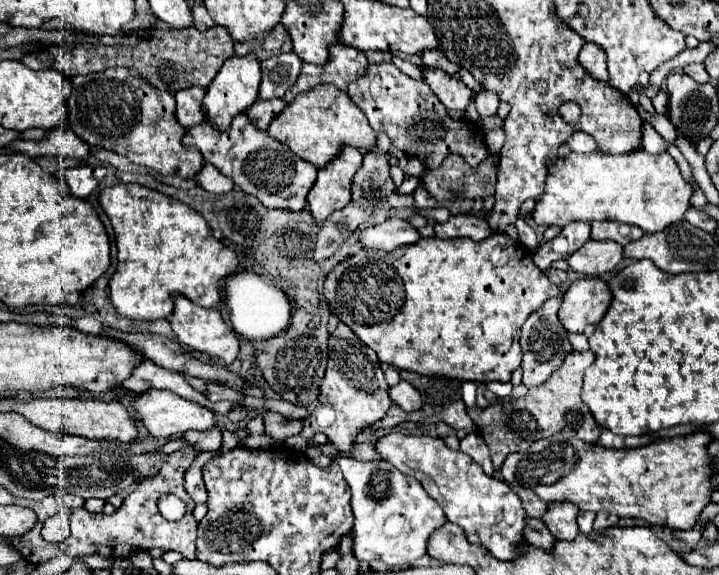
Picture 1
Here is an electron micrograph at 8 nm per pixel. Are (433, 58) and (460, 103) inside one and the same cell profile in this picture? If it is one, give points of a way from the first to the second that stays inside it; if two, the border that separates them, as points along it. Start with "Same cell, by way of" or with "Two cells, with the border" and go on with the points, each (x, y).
Two cells, with the border (423, 66), (431, 67), (432, 69), (443, 69), (444, 71), (446, 71), (446, 73), (449, 73), (453, 76), (458, 75)

